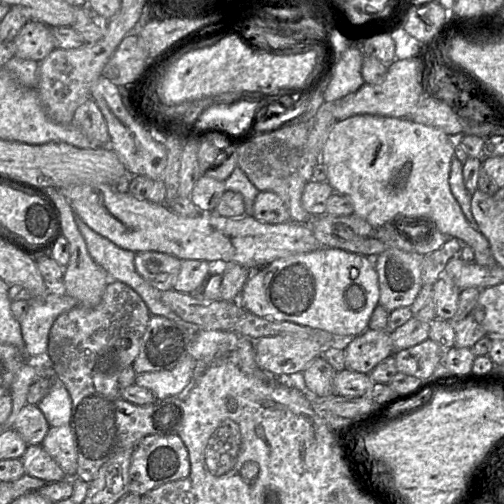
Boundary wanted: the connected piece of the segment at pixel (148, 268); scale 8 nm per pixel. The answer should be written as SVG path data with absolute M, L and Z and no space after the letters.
M146 251L135 253L134 265L136 271L150 285L166 291L173 289L181 269L181 260L169 254Z

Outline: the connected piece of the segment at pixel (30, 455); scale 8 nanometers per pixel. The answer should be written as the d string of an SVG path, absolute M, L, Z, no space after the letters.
M29 445L21 457L25 474L47 482L67 479L65 472L42 445Z

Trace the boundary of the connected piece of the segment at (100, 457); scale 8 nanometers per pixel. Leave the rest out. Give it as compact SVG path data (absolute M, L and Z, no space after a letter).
M114 278L110 279L110 283L107 284L105 292L103 294L101 302L93 307L93 308L86 308L80 305L75 306L71 310L59 315L56 320L54 321L51 329L49 331L48 336L48 348L46 353L46 359L50 362L51 367L54 371L55 378L58 381L61 381L72 400L72 409L71 409L71 418L70 418L70 428L73 434L75 447L78 455L78 463L77 463L77 470L76 470L76 477L80 478L81 480L90 483L97 475L100 467L107 462L109 459L114 457L119 452L135 448L139 442L146 436L149 435L170 435L170 434L178 434L179 430L182 425L183 419L183 410L184 410L184 402L177 396L170 396L165 399L156 399L153 403L148 405L135 405L129 401L126 401L121 396L121 388L119 385L119 376L121 372L128 366L131 366L135 361L136 357L140 351L140 344L143 337L143 334L146 330L148 321L151 317L151 314L142 300L142 298L128 285L122 283Z

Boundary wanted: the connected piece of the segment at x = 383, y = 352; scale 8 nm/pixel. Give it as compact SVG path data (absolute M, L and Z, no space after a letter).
M367 328L353 337L344 353L346 369L369 374L378 363L396 352L387 330Z

